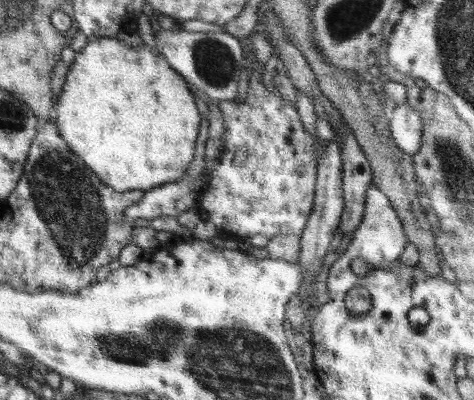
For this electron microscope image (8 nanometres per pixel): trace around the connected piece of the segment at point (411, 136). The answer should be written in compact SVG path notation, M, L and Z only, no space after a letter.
M407 103L397 104L389 120L389 131L397 148L407 155L421 148L422 121L417 109Z

